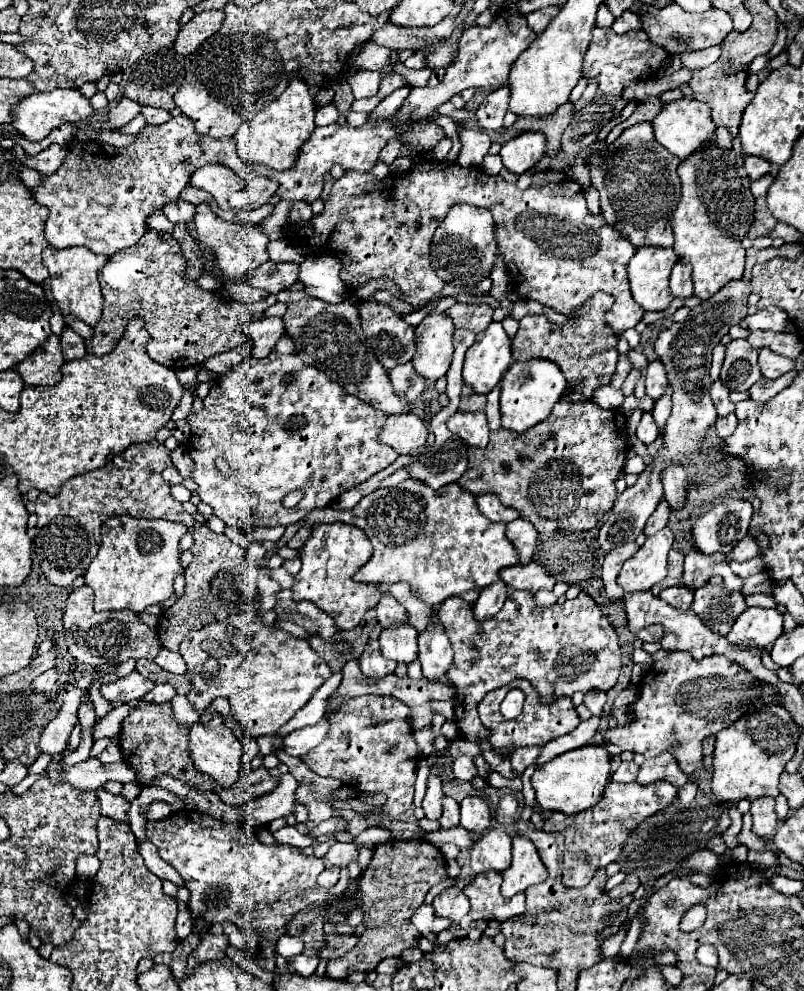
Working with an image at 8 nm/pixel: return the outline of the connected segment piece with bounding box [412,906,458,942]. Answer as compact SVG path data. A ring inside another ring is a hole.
M420 906L414 916L412 916L412 924L418 928L418 932L428 940L428 942L436 942L436 936L442 930L450 930L454 926L458 926L454 920L446 920L440 916L434 916L432 906Z

